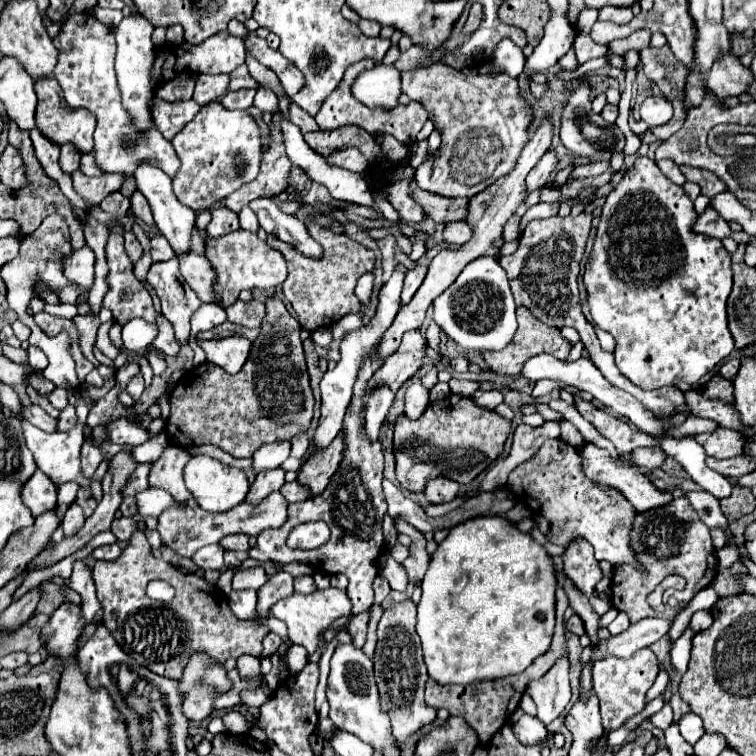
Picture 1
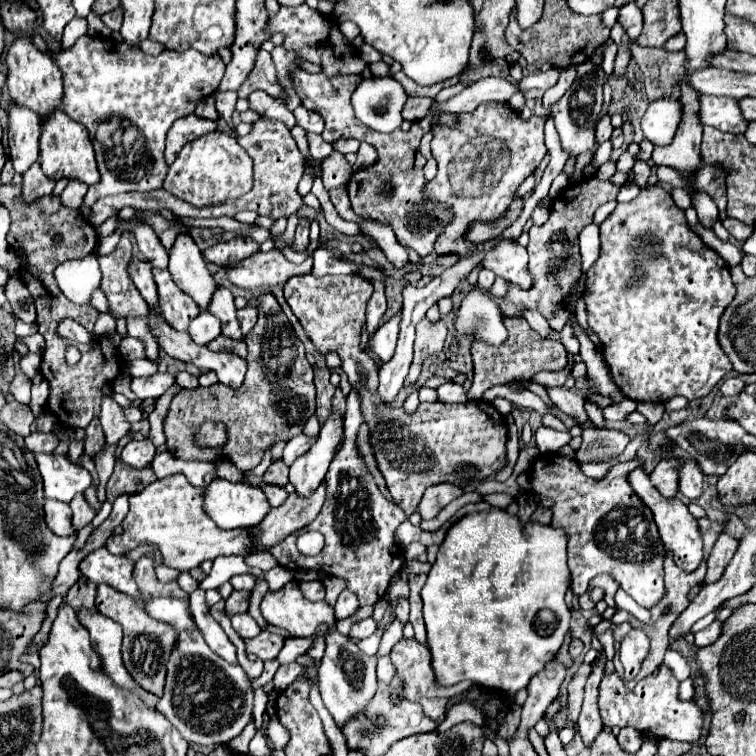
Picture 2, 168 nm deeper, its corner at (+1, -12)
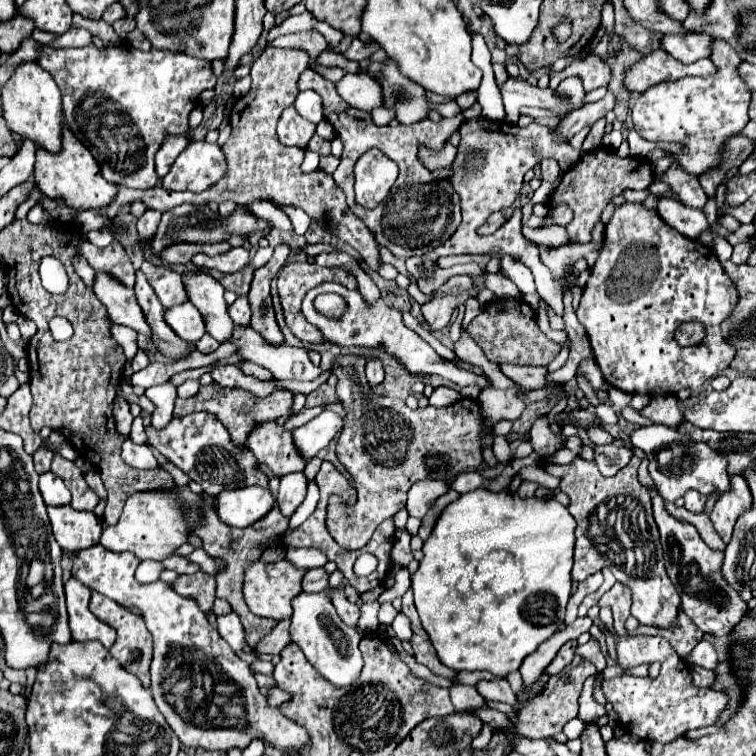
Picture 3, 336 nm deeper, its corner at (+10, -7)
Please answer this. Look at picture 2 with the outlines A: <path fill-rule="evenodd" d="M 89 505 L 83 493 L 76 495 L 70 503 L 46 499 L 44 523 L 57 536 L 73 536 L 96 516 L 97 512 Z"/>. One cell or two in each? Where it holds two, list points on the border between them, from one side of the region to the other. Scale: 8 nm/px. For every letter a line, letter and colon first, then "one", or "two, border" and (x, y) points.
A: two, border (69, 503), (71, 523), (78, 530)

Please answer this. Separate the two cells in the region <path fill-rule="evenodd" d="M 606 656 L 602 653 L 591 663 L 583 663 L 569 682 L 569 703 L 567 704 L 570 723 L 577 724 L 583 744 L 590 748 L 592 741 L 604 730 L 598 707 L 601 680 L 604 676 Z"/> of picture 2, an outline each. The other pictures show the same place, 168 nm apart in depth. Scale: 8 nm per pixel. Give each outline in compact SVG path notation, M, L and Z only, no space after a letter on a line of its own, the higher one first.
M602 653L599 658L592 662L593 671L587 679L584 689L584 700L582 708L577 719L577 728L583 744L590 748L592 741L604 730L600 711L598 707L598 696L601 680L604 676L606 656Z
M583 663L576 671L577 672L573 674L573 678L571 678L571 681L568 684L569 703L567 704L567 708L569 715L567 716L567 720L573 724L577 723L582 708L584 689L587 679L589 678L589 675L591 675L591 671L593 671L593 663Z

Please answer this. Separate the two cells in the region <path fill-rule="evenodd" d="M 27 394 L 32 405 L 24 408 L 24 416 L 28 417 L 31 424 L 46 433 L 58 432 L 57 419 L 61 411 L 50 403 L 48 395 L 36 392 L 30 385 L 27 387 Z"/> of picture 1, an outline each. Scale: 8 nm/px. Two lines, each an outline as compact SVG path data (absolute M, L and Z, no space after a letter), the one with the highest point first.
M30 385L27 387L27 394L29 400L32 401L32 405L40 406L40 408L45 410L48 415L58 419L61 411L50 403L50 400L48 400L48 395L42 395L40 392L36 392L36 389L32 388Z
M31 405L25 407L23 410L24 416L28 417L28 420L34 426L44 430L46 433L58 432L57 418L48 415L40 406Z

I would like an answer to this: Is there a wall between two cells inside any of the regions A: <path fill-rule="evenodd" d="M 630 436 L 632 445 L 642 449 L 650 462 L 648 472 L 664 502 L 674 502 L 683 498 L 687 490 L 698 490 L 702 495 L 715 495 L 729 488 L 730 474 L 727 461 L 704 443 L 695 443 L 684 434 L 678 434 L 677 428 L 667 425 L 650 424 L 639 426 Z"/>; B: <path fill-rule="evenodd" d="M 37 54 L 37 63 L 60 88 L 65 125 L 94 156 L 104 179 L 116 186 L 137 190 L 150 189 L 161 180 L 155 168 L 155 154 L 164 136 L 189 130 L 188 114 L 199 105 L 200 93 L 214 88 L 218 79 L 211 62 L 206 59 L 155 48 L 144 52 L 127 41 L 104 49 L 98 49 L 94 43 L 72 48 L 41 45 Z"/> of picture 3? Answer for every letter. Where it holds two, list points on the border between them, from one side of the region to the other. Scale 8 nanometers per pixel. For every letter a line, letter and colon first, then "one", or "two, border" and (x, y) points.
A: one
B: one

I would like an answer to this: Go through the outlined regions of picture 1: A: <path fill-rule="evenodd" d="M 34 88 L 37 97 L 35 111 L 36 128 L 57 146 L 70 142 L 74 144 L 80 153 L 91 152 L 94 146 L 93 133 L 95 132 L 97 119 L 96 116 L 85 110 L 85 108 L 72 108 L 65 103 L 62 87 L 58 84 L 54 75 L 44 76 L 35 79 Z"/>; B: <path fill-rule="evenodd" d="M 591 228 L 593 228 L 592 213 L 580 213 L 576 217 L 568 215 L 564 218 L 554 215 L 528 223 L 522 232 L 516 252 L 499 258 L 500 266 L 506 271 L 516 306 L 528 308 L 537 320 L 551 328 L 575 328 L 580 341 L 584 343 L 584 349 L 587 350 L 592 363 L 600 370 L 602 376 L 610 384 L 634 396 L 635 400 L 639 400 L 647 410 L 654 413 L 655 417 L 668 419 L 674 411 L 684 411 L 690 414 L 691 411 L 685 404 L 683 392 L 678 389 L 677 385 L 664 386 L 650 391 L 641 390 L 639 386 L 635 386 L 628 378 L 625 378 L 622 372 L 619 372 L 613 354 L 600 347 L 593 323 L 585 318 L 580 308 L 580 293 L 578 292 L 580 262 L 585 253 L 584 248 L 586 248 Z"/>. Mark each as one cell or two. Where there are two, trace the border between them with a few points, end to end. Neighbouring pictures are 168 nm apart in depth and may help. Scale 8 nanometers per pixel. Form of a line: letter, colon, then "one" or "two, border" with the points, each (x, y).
A: one
B: one

